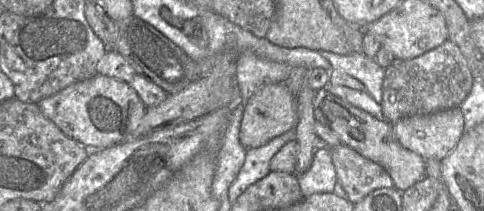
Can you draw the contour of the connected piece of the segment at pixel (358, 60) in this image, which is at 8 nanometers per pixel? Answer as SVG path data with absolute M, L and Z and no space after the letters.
M321 50L320 54L329 61L332 68L342 70L359 80L373 99L379 104L382 103L385 68L374 58L367 57L364 53L346 55L325 50Z

